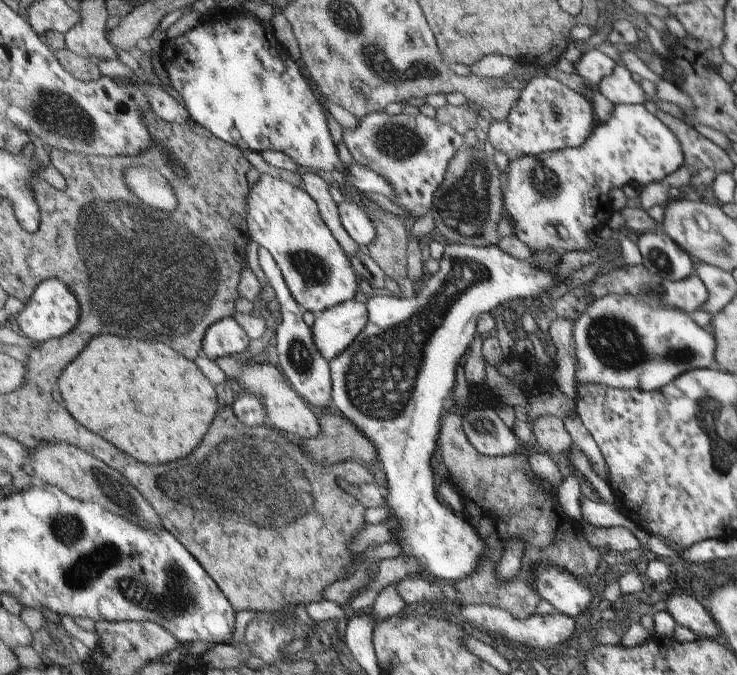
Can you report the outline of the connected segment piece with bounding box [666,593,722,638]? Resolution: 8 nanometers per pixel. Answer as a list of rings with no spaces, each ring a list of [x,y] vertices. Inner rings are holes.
[[[670,594],[666,598],[668,612],[680,626],[685,626],[694,631],[694,634],[701,636],[719,636],[720,628],[716,628],[718,624],[712,622],[714,618],[710,618],[710,612],[702,606],[702,602],[686,596],[686,594]]]

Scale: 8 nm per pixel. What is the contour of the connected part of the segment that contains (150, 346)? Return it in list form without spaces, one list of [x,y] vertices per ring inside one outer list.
[[[114,334],[94,337],[86,350],[62,374],[60,389],[71,414],[90,430],[144,464],[160,465],[187,457],[205,440],[204,434],[217,416],[218,400],[210,380],[200,368],[171,347],[158,341],[138,340]]]

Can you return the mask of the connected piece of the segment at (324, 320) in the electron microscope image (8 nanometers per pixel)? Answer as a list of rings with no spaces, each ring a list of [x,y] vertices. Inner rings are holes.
[[[354,299],[317,315],[312,328],[318,352],[332,362],[362,333],[368,314],[366,303]]]

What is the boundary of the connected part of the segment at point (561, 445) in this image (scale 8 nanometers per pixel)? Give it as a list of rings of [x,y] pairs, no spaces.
[[[546,414],[534,422],[532,428],[541,450],[558,462],[570,456],[570,448],[574,448],[572,436],[566,430],[566,424],[558,416]]]

